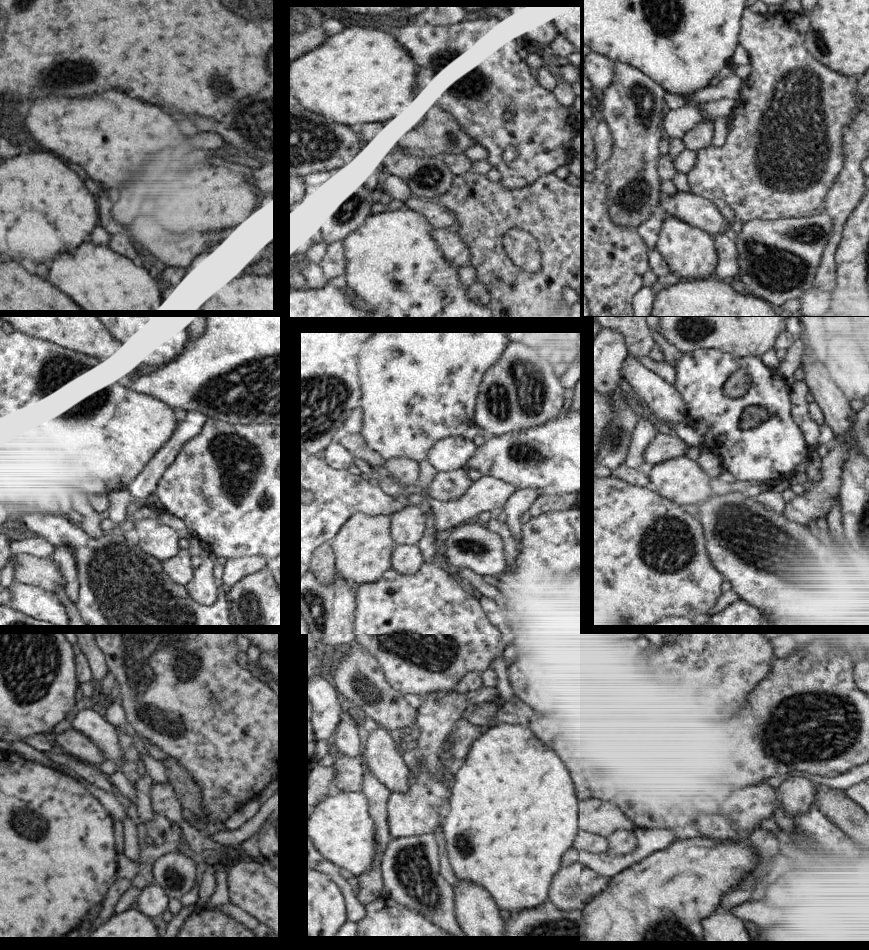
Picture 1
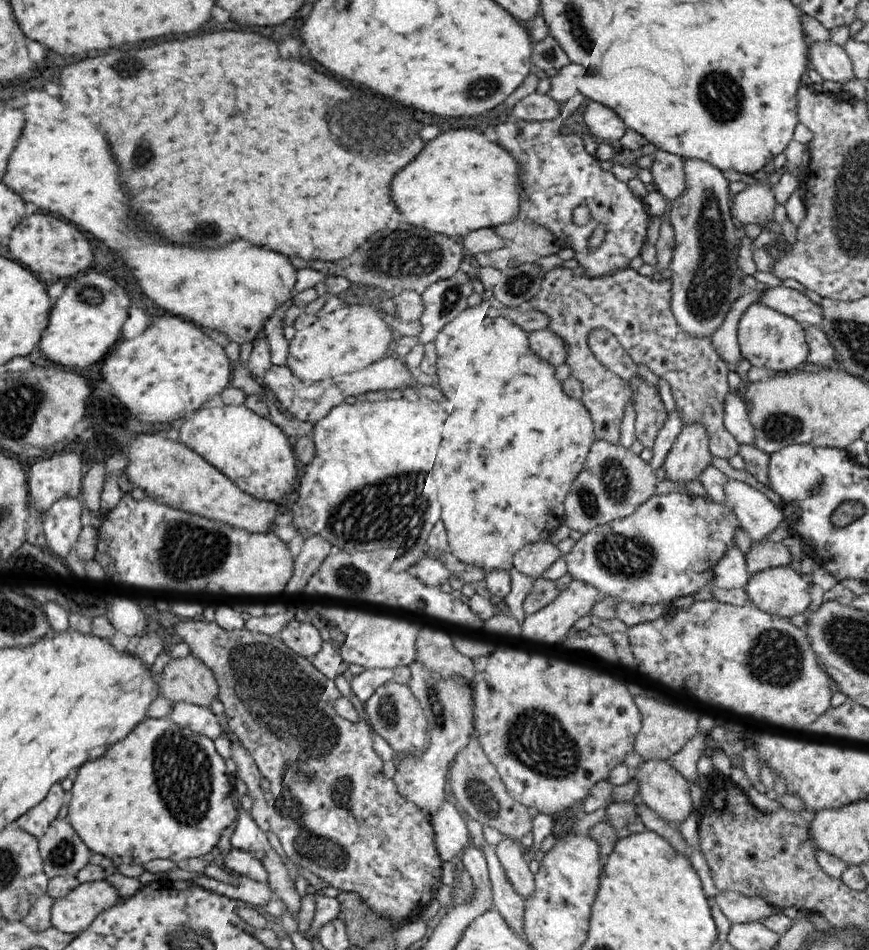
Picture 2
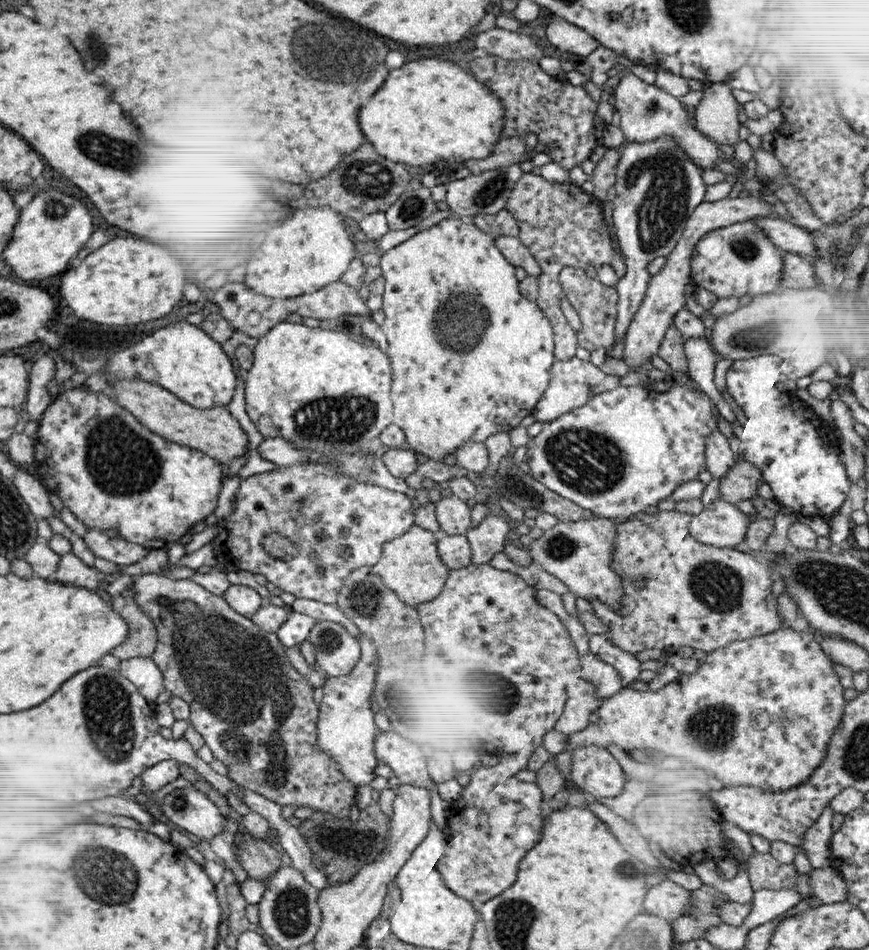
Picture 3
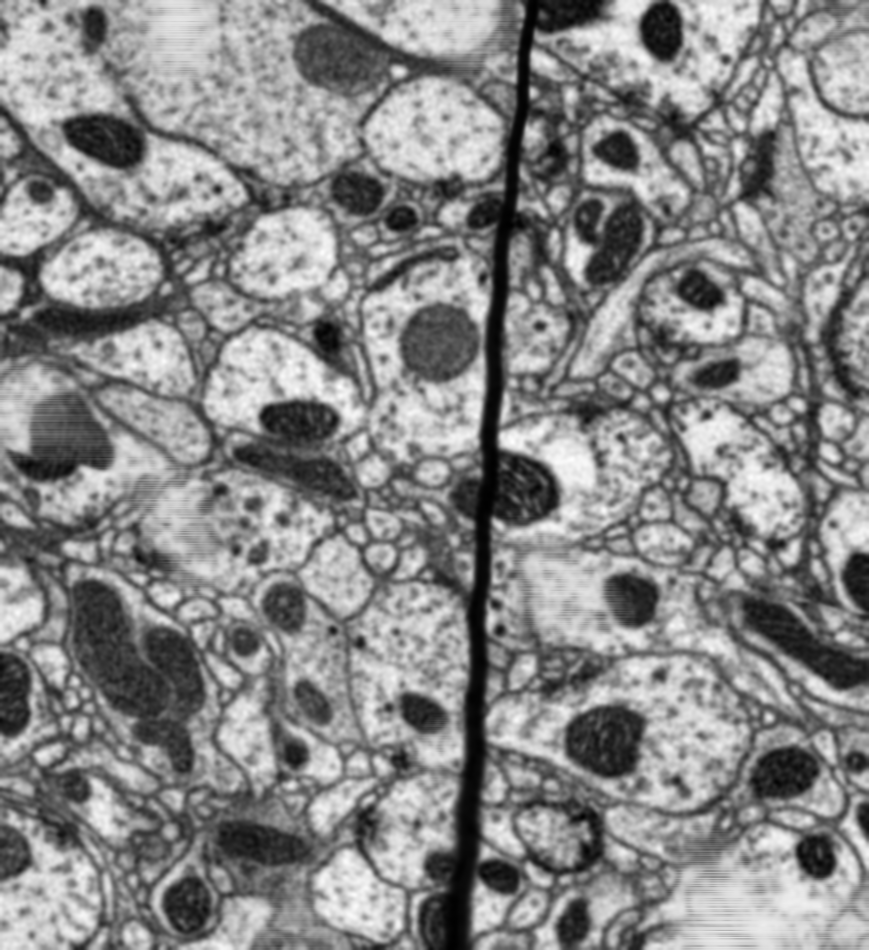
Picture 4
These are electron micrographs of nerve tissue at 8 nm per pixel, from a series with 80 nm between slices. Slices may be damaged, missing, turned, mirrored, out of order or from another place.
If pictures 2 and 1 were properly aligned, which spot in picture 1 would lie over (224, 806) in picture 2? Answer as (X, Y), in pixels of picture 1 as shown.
(65, 689)

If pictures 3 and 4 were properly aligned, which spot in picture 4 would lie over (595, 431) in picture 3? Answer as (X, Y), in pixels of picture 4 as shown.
(523, 458)

